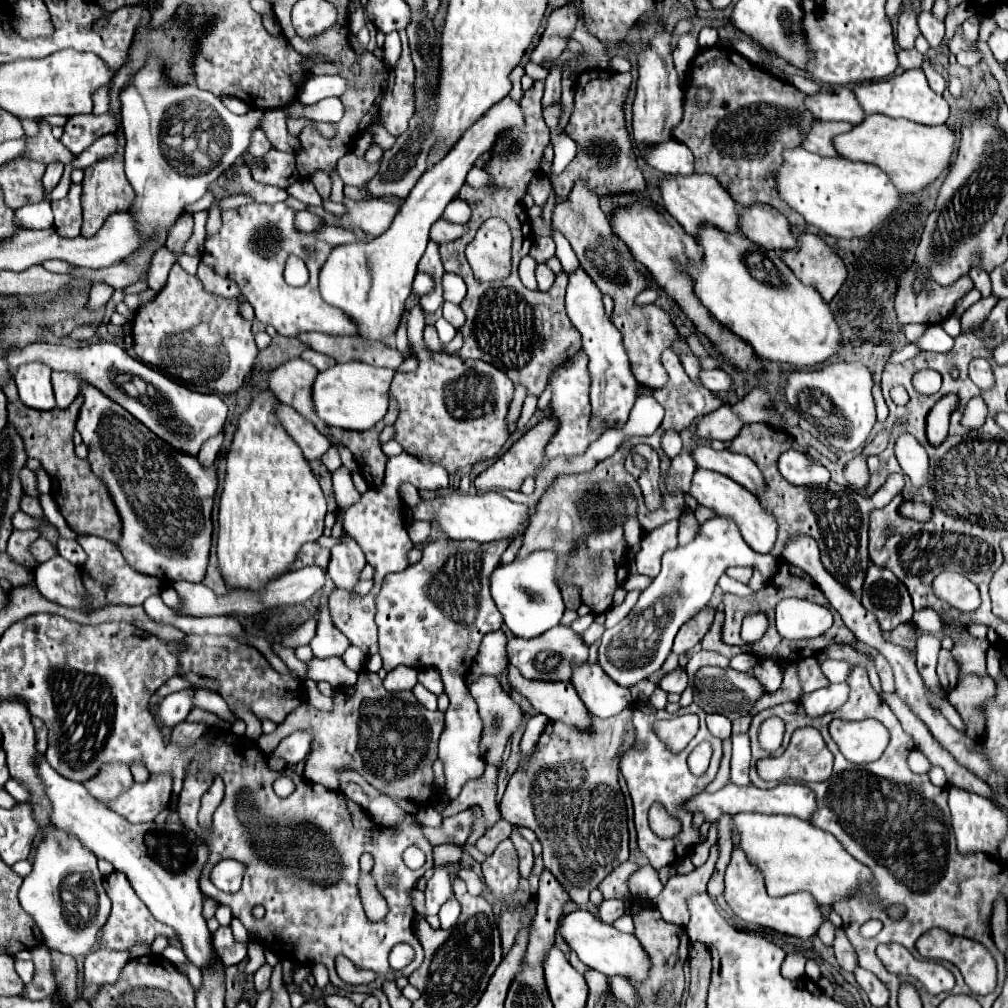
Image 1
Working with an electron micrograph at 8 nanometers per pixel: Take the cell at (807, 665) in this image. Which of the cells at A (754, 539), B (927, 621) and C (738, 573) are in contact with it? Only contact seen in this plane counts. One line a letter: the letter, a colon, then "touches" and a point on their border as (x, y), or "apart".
A: apart
B: apart
C: apart

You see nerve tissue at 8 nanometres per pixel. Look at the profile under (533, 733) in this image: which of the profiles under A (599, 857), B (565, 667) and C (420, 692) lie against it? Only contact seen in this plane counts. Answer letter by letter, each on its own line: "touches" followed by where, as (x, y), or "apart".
A: touches (537, 741)
B: apart
C: apart

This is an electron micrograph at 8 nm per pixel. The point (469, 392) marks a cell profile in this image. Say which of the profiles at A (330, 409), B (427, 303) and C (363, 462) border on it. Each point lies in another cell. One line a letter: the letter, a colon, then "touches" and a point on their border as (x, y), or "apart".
A: touches (390, 383)
B: touches (421, 308)
C: touches (398, 407)

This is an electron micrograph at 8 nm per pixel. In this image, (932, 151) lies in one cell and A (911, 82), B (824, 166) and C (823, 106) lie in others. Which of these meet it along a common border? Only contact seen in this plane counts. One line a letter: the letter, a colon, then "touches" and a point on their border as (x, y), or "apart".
A: touches (906, 119)
B: touches (878, 167)
C: touches (861, 121)

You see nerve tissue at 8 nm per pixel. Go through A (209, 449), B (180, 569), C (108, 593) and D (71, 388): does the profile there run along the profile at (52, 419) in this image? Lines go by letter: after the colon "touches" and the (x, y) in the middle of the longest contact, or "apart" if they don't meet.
A: apart
B: touches (110, 497)
C: touches (98, 536)
D: touches (70, 404)

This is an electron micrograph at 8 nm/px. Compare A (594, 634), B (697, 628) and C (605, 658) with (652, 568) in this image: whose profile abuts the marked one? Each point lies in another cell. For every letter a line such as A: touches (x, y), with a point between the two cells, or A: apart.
A: apart
B: apart
C: touches (661, 559)

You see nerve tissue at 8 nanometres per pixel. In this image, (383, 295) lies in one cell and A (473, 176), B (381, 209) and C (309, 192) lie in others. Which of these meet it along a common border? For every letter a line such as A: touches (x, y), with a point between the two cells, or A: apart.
A: touches (467, 173)
B: touches (389, 225)
C: apart

